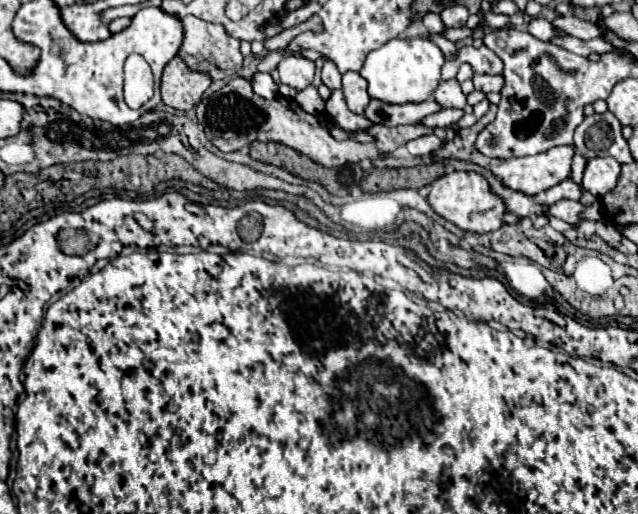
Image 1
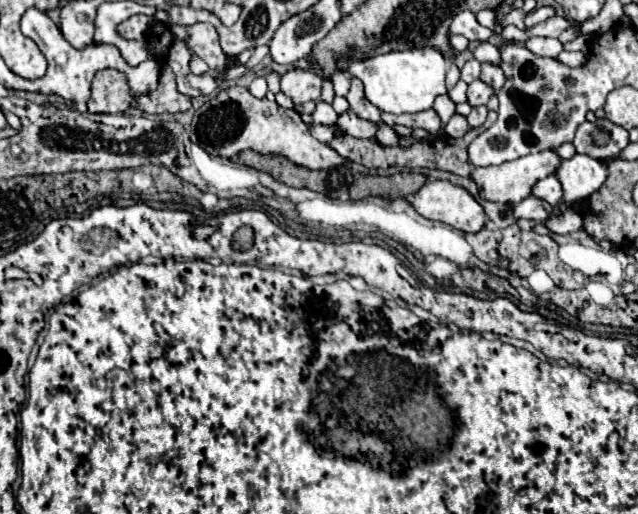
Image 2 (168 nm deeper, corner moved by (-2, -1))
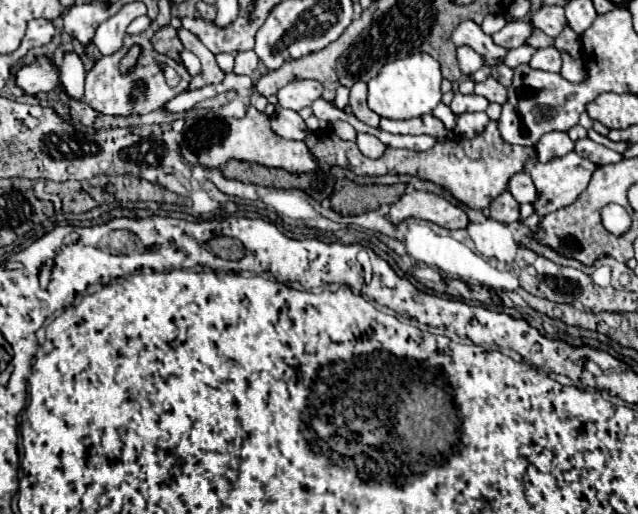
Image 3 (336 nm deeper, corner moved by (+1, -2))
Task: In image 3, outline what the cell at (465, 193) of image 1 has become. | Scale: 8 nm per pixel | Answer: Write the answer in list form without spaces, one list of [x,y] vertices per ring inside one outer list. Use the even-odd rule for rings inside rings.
[[[431,191],[405,193],[397,203],[391,205],[389,219],[393,223],[401,223],[409,217],[427,219],[445,229],[465,229],[469,225],[469,217],[459,205]]]

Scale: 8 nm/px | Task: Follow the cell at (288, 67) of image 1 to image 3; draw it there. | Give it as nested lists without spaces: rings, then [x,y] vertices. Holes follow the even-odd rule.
[[[297,79],[297,81],[291,81],[285,87],[281,87],[277,91],[277,99],[279,99],[281,107],[299,111],[303,107],[309,107],[315,99],[319,99],[321,93],[323,93],[321,83],[317,83],[313,79],[305,79],[305,81]]]

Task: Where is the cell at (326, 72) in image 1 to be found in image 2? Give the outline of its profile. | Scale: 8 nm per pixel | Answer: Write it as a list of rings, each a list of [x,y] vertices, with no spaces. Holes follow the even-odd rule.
[[[336,72],[332,78],[332,84],[334,84],[334,90],[338,96],[346,96],[348,88],[350,88],[350,78],[344,72]]]

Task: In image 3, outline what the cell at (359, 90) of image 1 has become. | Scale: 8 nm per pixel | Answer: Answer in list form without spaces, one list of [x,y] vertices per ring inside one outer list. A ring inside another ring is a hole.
[[[357,81],[353,87],[351,87],[351,95],[349,95],[349,105],[353,109],[353,115],[371,125],[371,127],[379,127],[379,115],[375,111],[371,111],[367,107],[367,85],[363,81]]]

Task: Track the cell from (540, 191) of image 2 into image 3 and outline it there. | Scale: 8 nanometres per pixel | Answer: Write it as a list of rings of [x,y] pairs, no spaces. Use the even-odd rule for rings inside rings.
[[[517,173],[509,179],[509,191],[519,203],[535,203],[537,201],[537,189],[533,187],[533,181],[527,173]]]

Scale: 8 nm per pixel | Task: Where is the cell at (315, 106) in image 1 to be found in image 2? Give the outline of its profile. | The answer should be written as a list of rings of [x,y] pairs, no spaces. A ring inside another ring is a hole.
[[[318,102],[314,114],[314,124],[324,124],[324,126],[336,126],[336,120],[338,120],[338,114],[334,112],[334,108],[326,102]]]

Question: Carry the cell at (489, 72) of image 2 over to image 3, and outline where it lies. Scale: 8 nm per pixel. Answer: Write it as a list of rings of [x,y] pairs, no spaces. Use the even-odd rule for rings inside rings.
[[[487,77],[485,81],[477,83],[475,93],[483,95],[487,101],[495,101],[495,103],[505,103],[505,99],[507,99],[507,89],[493,77]]]

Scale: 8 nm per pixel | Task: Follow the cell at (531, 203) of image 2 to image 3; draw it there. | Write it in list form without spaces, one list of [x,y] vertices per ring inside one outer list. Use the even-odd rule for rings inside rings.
[[[505,191],[497,199],[493,199],[489,207],[489,217],[501,223],[519,221],[519,203],[513,199],[513,195],[509,195],[509,191]]]

